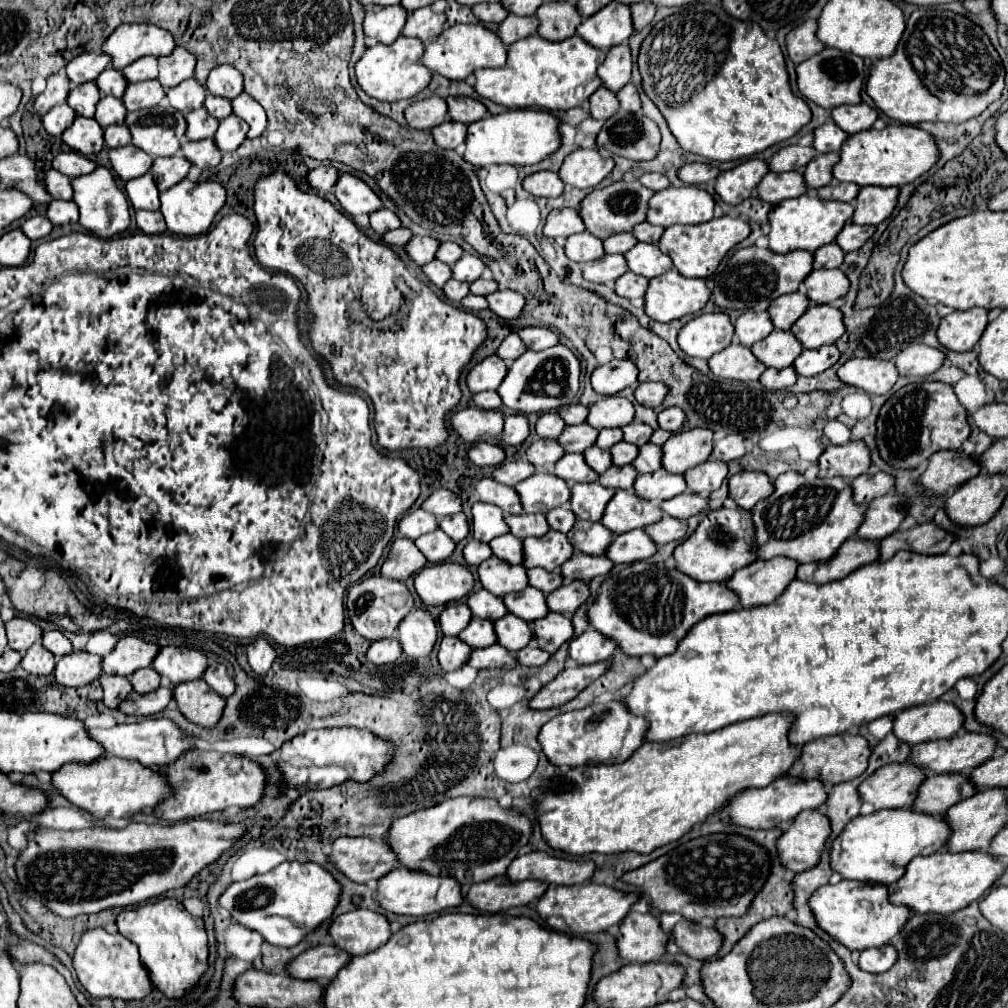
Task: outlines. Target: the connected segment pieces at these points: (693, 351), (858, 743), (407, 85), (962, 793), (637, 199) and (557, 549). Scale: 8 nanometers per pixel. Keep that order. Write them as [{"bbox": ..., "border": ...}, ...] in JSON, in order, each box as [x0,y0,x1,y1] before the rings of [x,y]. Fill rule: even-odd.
[{"bbox":[679,312,733,360],"border":[[[725,312],[701,314],[689,320],[679,332],[679,346],[689,356],[709,360],[733,340],[733,324]]]},{"bbox":[789,734,871,784],"border":[[[841,734],[841,736],[825,736],[825,740],[813,740],[813,744],[805,744],[801,758],[793,764],[789,770],[791,776],[803,776],[803,778],[817,778],[823,784],[839,784],[845,780],[853,780],[861,776],[869,764],[871,748],[869,742],[861,734]]]},{"bbox":[355,36,433,102],"border":[[[399,36],[389,46],[387,44],[375,44],[375,46],[367,48],[365,54],[361,56],[361,60],[355,64],[355,76],[357,76],[359,86],[371,98],[377,98],[381,102],[397,102],[403,98],[417,96],[421,90],[425,90],[429,86],[429,80],[433,78],[429,68],[425,68],[421,64],[423,50],[425,50],[425,46],[421,40],[405,38],[405,36]]]},{"bbox":[915,776,977,816],"border":[[[929,776],[921,784],[915,808],[925,814],[943,816],[953,804],[977,794],[977,786],[969,776]]]},{"bbox":[579,180,655,238],"border":[[[639,180],[631,182],[613,182],[611,186],[605,188],[595,188],[591,194],[585,196],[581,202],[579,214],[587,226],[587,230],[599,238],[607,238],[617,232],[631,232],[637,224],[645,222],[647,210],[649,210],[649,200],[655,192],[651,188],[645,188]]]},{"bbox":[523,530,573,572],"border":[[[549,530],[541,538],[525,538],[523,552],[525,552],[523,562],[525,568],[541,566],[551,572],[555,568],[561,568],[561,564],[569,560],[569,556],[573,554],[573,546],[569,544],[565,534]]]}]

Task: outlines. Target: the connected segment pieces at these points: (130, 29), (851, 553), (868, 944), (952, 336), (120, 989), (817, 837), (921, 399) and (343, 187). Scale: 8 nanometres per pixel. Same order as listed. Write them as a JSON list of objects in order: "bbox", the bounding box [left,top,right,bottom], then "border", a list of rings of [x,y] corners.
[{"bbox":[103,24,173,70],"border":[[[121,24],[103,44],[103,52],[113,56],[117,70],[123,70],[141,56],[167,56],[173,48],[171,32],[155,24]]]},{"bbox":[797,536,879,584],"border":[[[853,536],[845,540],[829,560],[817,564],[801,564],[797,568],[797,578],[813,584],[827,584],[845,578],[853,570],[871,564],[877,558],[879,558],[879,540],[861,540]]]},{"bbox":[809,880,913,950],"border":[[[843,880],[839,884],[827,884],[821,886],[809,900],[809,906],[817,918],[817,924],[831,936],[835,936],[841,944],[845,944],[847,948],[855,950],[865,950],[865,948],[873,948],[873,946],[883,946],[889,944],[899,932],[901,928],[905,928],[907,920],[911,918],[913,912],[909,912],[909,908],[905,906],[895,906],[891,904],[889,896],[891,896],[893,888],[885,886],[885,884],[869,884],[869,882],[861,882],[861,880]]]},{"bbox":[939,308,989,352],"border":[[[971,308],[969,312],[951,312],[939,324],[939,342],[955,352],[973,350],[979,342],[981,332],[989,324],[989,312],[983,308]]]},{"bbox":[73,928,153,1000],"border":[[[105,928],[87,930],[75,950],[73,966],[79,982],[91,996],[97,998],[121,998],[121,1000],[143,1000],[153,992],[147,968],[139,960],[137,946],[121,934],[111,934]]]},{"bbox":[777,810,831,872],"border":[[[819,810],[801,812],[777,842],[781,862],[793,872],[817,866],[829,836],[831,824],[825,814]]]},{"bbox":[877,382,969,468],"border":[[[913,382],[897,390],[881,408],[877,418],[877,446],[881,458],[895,468],[925,466],[929,456],[939,450],[957,450],[969,438],[967,412],[961,406],[953,386],[945,382]]]},{"bbox":[335,172,383,216],"border":[[[343,172],[335,184],[335,196],[341,202],[343,210],[351,216],[357,214],[373,214],[383,208],[381,198],[357,176]]]}]

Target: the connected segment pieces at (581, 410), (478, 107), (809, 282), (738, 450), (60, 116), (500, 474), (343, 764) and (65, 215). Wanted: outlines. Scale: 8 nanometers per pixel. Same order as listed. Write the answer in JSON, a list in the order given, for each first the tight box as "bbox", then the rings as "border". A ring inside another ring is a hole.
[{"bbox":[559,404,589,424],"border":[[[571,404],[559,410],[559,414],[567,424],[583,424],[585,416],[589,416],[587,412],[589,412],[589,406],[583,406],[583,404]]]},{"bbox":[447,96,487,124],"border":[[[449,96],[447,98],[447,106],[449,106],[449,116],[455,122],[463,122],[463,124],[471,124],[477,122],[481,118],[485,118],[487,108],[483,102],[475,100],[475,98],[463,98],[463,96]]]},{"bbox":[805,270,849,304],"border":[[[813,270],[805,278],[807,296],[811,302],[829,304],[849,292],[849,278],[843,270]]]},{"bbox":[711,434,747,462],"border":[[[729,434],[723,440],[715,442],[711,458],[723,460],[723,462],[731,462],[731,460],[737,460],[737,458],[745,456],[745,452],[747,452],[745,438],[741,434]]]},{"bbox":[43,102,77,136],"border":[[[63,102],[57,108],[51,108],[51,112],[43,116],[43,126],[51,136],[61,136],[69,128],[69,124],[73,124],[75,116],[77,114],[69,108],[69,104]]]},{"bbox":[493,460,535,486],"border":[[[519,460],[519,462],[503,462],[495,472],[493,472],[493,478],[501,484],[507,484],[507,486],[515,486],[519,484],[521,480],[529,478],[535,474],[535,468],[533,464],[529,464],[527,460]]]},{"bbox":[279,728,393,788],"border":[[[325,728],[325,730],[309,730],[293,740],[285,742],[279,750],[279,770],[283,772],[287,788],[331,788],[337,784],[343,784],[345,780],[355,780],[355,782],[369,782],[369,778],[379,776],[385,772],[385,768],[393,762],[393,744],[389,740],[381,740],[379,736],[373,736],[369,730],[359,730],[359,728]]]},{"bbox":[47,200,79,224],"border":[[[53,200],[47,208],[47,218],[55,224],[77,224],[79,220],[79,212],[77,212],[77,204],[73,204],[71,200]]]}]

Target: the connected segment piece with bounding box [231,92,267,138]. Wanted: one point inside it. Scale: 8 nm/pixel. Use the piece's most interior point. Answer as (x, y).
(245, 107)

